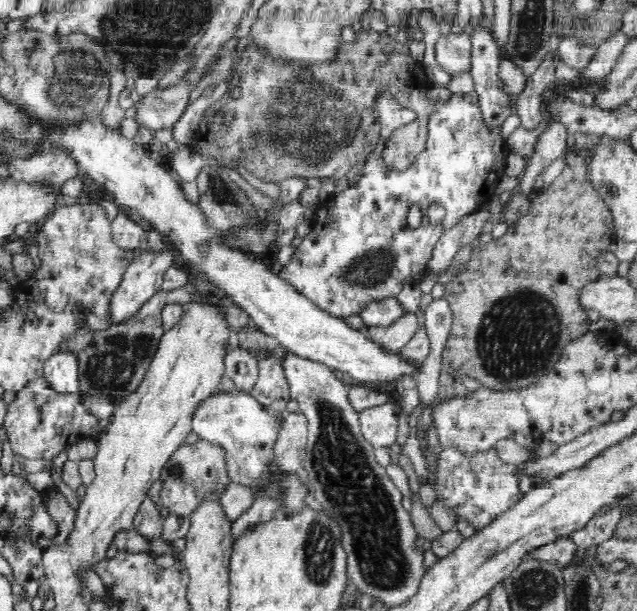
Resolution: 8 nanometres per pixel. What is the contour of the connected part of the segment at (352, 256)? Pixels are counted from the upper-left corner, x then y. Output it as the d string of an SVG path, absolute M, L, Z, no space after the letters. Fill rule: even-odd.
M375 93L376 109L379 113L380 141L368 155L361 177L355 186L347 187L334 195L334 201L326 209L318 208L312 219L312 230L294 249L290 261L277 274L296 291L312 300L320 309L332 316L346 320L359 315L372 301L395 297L406 284L415 285L430 274L428 263L441 233L452 227L466 214L483 208L495 199L496 186L505 175L506 157L509 154L500 129L488 130L482 122L477 93L452 94L448 101L438 103L438 109L431 115L426 149L417 155L415 162L403 170L390 169L383 159L383 151L392 131L399 126L413 123L419 117L413 110L402 106L390 93ZM412 205L418 205L423 217L420 225L411 229L406 216ZM430 205L442 205L446 213L441 223L430 224L427 209Z

